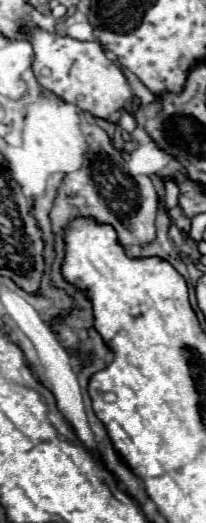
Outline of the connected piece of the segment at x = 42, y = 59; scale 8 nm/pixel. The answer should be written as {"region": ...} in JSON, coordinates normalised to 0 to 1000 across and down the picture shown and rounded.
{"region":[[[175,57],[136,69],[165,88],[165,145],[204,168],[272,180],[311,195],[388,203],[388,210],[524,229],[573,233],[592,210],[612,207],[612,191],[650,187],[650,176],[592,141],[592,134],[505,103],[495,88],[466,80],[388,80],[330,69],[291,69],[272,61],[204,61]]]}

